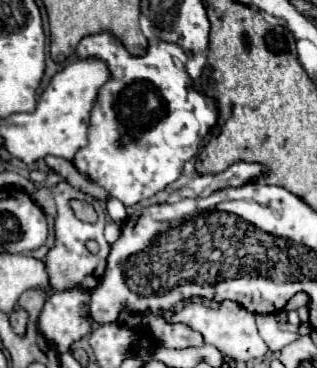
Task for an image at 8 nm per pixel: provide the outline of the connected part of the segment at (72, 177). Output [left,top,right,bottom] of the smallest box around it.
[44,156,110,202]

